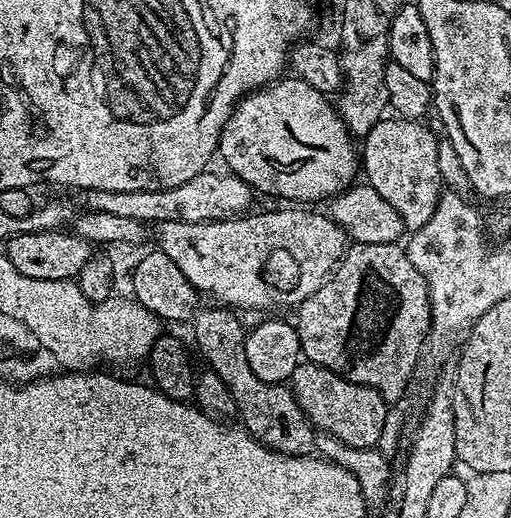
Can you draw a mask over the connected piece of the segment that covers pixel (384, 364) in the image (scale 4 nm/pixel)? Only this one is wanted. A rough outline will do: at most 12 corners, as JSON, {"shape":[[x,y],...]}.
{"shape":[[396,243],[348,244],[298,307],[306,360],[407,389],[431,328]]}

